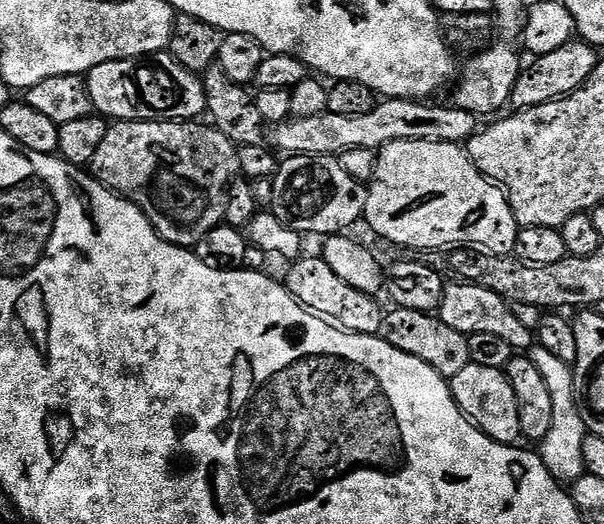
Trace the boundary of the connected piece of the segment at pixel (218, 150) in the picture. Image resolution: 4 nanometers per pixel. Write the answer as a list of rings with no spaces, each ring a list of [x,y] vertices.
[[[122,120],[113,123],[109,127],[106,138],[102,138],[102,146],[98,146],[98,150],[94,150],[94,158],[90,163],[92,176],[97,180],[97,185],[103,186],[107,191],[115,192],[116,195],[131,200],[133,204],[144,211],[144,217],[151,222],[152,228],[166,242],[170,242],[179,248],[195,249],[198,242],[202,242],[202,238],[206,238],[206,234],[210,234],[210,230],[221,227],[224,220],[224,201],[226,199],[226,189],[231,185],[234,177],[240,171],[240,163],[238,162],[238,148],[233,144],[230,138],[226,138],[226,134],[222,134],[214,126],[209,126],[204,122],[181,122],[179,120]]]

